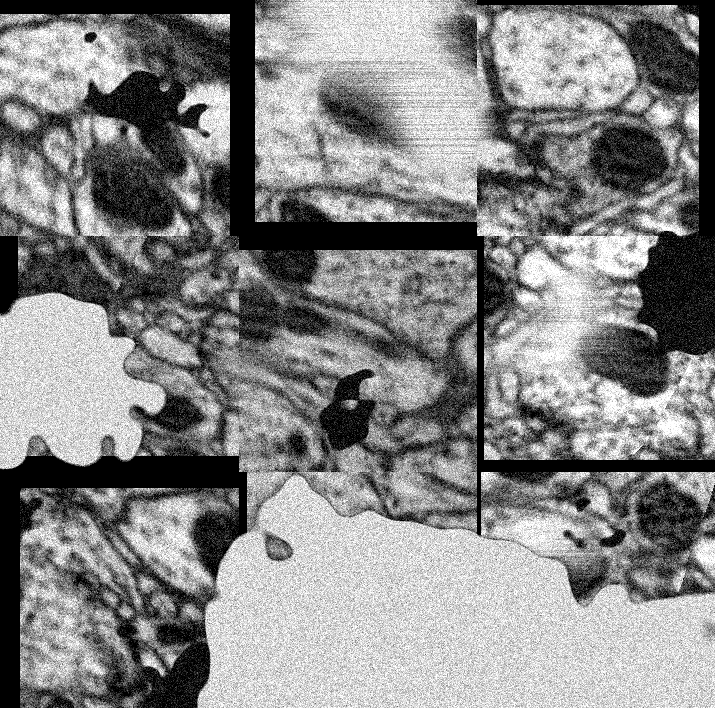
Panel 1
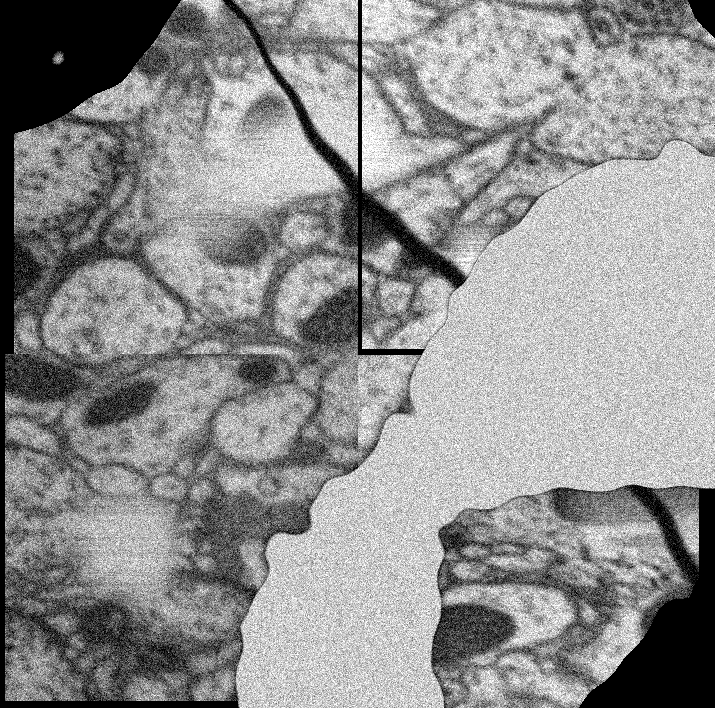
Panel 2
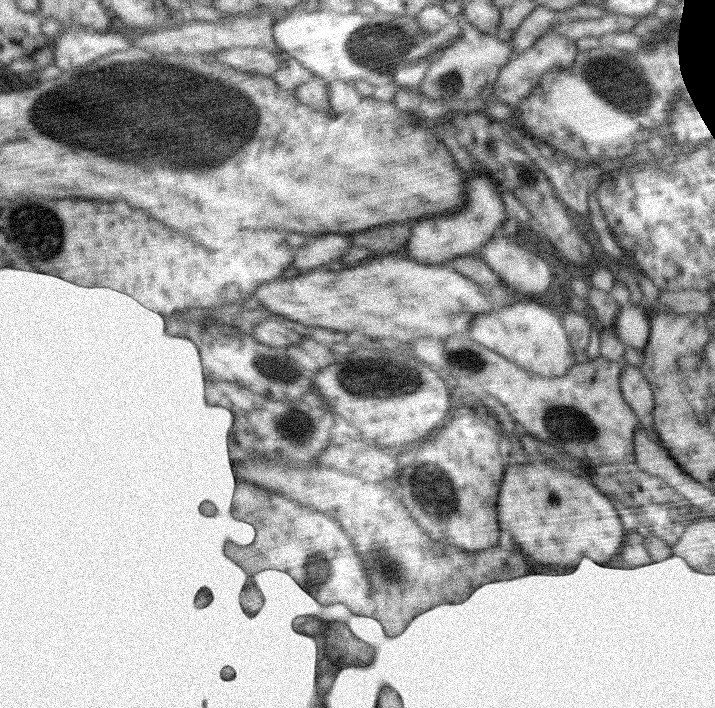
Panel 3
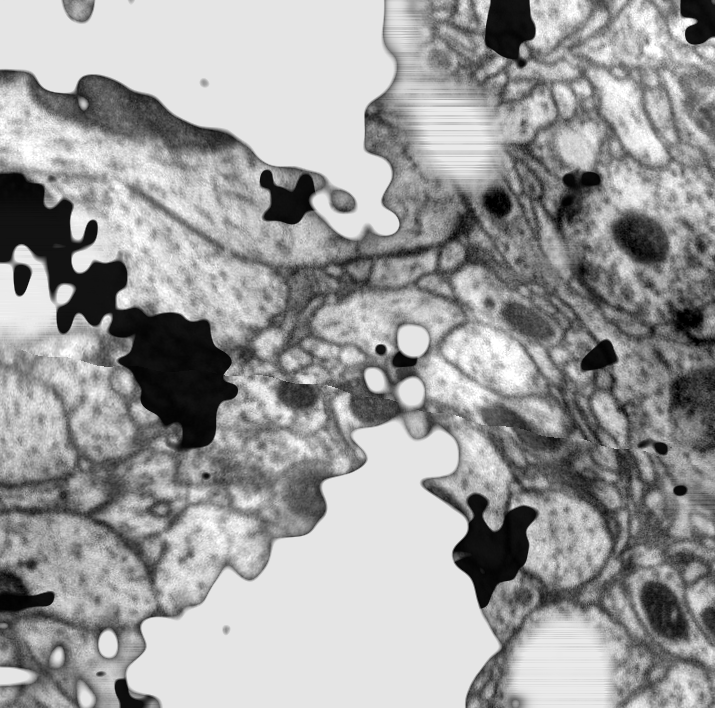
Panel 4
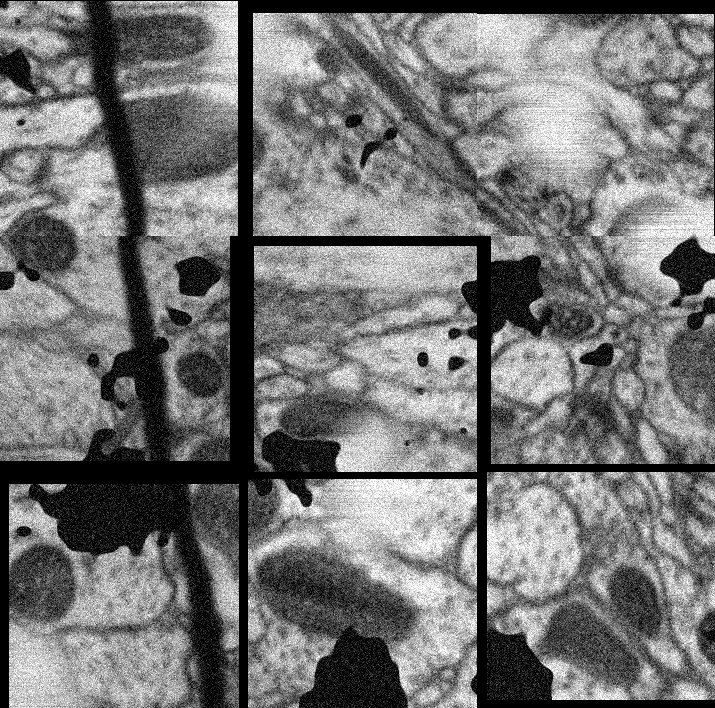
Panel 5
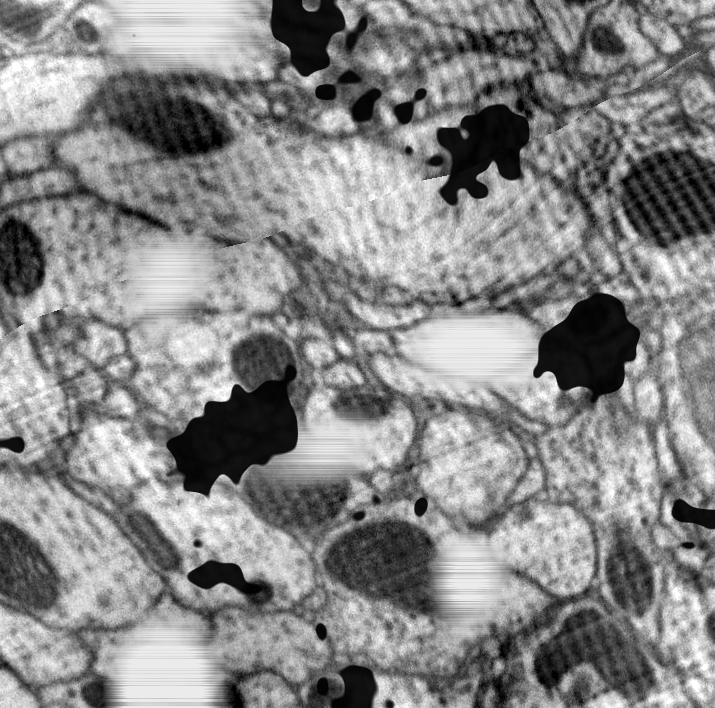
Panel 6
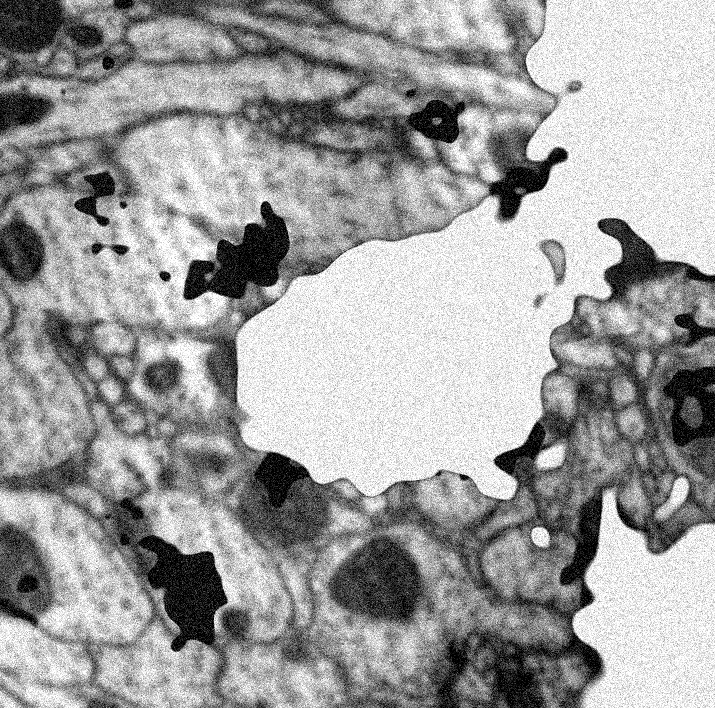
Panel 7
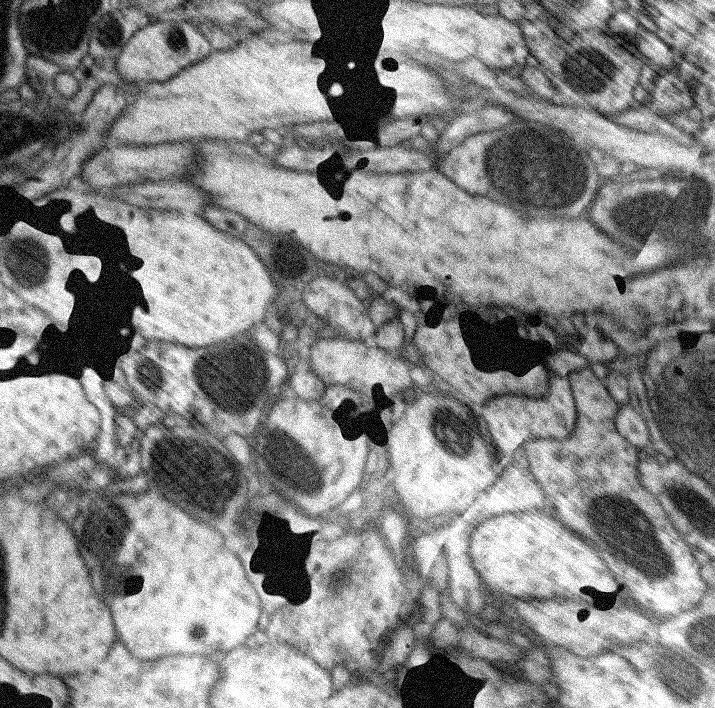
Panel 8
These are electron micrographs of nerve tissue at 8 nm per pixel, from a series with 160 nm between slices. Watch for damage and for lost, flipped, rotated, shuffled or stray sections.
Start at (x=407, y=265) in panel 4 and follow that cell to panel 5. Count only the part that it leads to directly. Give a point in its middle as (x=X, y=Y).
(x=427, y=310)

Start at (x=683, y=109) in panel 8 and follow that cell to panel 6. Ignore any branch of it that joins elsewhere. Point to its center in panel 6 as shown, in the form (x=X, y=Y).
(x=701, y=103)

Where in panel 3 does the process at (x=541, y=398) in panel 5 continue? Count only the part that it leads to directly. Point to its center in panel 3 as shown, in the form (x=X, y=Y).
(x=532, y=337)

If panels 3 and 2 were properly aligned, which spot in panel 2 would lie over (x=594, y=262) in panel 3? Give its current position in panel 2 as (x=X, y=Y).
(x=223, y=539)

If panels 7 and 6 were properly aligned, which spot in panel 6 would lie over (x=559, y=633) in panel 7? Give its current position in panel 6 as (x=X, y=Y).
(x=550, y=619)

